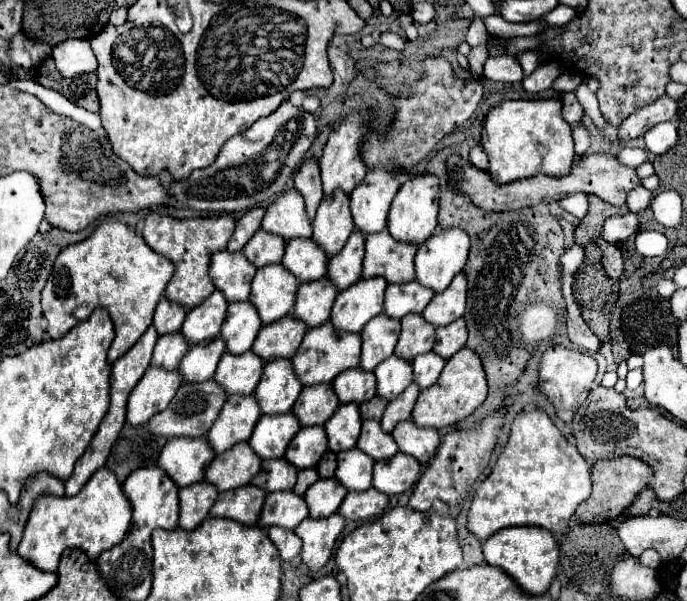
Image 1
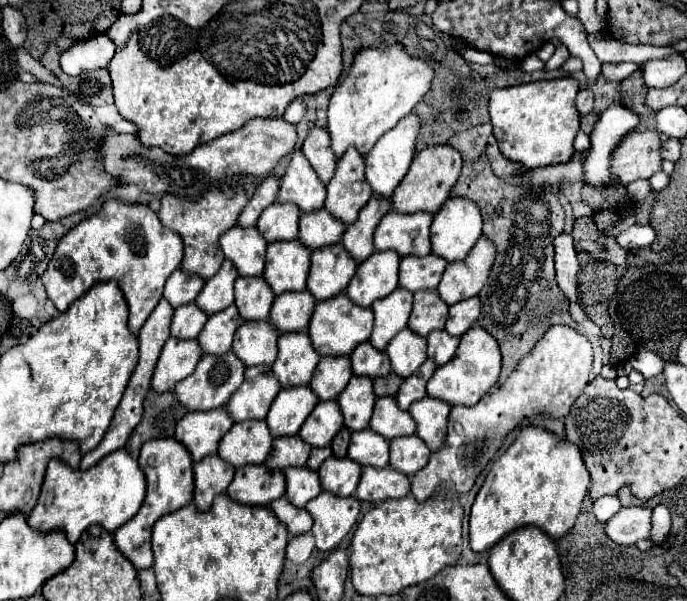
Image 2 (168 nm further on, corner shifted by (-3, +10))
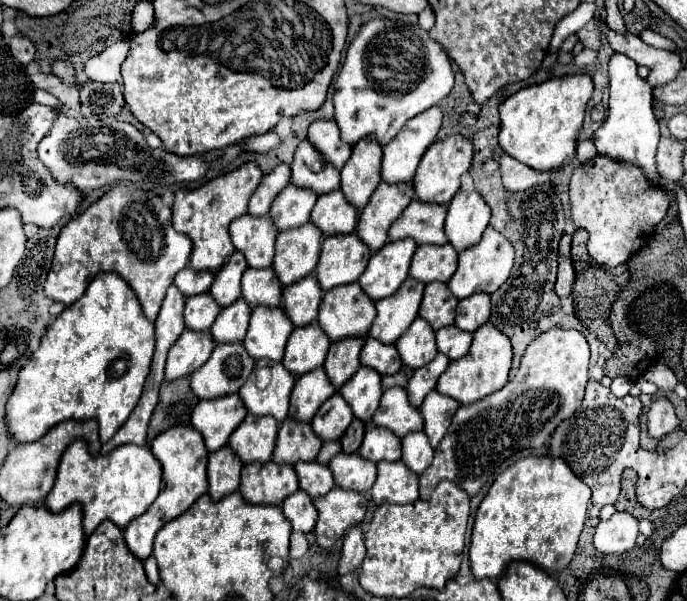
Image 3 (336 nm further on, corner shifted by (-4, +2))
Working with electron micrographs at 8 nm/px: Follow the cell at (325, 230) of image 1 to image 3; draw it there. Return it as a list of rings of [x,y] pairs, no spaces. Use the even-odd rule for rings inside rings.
[[[375,139],[359,141],[353,147],[351,159],[341,169],[341,191],[349,205],[361,211],[377,185],[381,183],[379,177],[379,163],[381,163],[381,147]]]

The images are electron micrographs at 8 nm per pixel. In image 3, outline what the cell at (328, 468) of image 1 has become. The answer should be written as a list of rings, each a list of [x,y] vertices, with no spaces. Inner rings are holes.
[[[353,419],[351,427],[343,433],[341,437],[341,447],[343,447],[343,453],[357,453],[361,441],[363,441],[363,431],[365,431],[365,425],[359,421],[359,419]]]

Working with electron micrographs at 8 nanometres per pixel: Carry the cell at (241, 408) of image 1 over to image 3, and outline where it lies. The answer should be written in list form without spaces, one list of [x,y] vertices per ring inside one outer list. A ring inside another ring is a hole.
[[[257,361],[255,369],[269,367],[271,371],[271,385],[265,391],[259,391],[255,387],[255,373],[249,377],[249,381],[239,389],[239,397],[247,409],[249,415],[265,417],[271,415],[279,423],[287,417],[289,409],[289,395],[295,385],[295,377],[283,367],[283,363],[273,361]]]

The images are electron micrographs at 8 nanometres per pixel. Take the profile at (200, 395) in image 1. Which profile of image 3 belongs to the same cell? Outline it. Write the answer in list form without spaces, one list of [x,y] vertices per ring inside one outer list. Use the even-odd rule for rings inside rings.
[[[241,343],[239,345],[217,345],[213,349],[211,357],[207,359],[207,363],[191,375],[191,391],[195,391],[195,397],[199,397],[201,401],[233,395],[249,379],[249,375],[253,371],[253,365],[255,365],[255,361],[251,357],[247,357]]]

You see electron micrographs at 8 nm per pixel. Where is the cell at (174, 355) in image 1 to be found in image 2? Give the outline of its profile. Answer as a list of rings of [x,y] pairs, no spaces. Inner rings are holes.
[[[196,303],[182,305],[176,309],[172,319],[172,335],[178,339],[196,339],[206,319],[208,315]]]

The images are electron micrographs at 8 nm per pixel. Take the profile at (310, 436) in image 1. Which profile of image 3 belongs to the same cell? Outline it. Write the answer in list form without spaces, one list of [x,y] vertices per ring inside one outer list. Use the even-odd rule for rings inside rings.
[[[335,393],[319,407],[315,417],[311,419],[311,427],[321,441],[337,441],[351,425],[351,421],[353,421],[351,407],[343,401],[339,393]]]

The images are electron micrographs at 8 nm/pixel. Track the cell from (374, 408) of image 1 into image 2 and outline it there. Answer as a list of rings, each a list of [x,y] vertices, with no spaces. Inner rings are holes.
[[[390,373],[390,375],[386,375],[386,377],[374,379],[374,393],[376,393],[378,397],[396,395],[400,383],[402,383],[402,379],[400,379],[396,373]]]

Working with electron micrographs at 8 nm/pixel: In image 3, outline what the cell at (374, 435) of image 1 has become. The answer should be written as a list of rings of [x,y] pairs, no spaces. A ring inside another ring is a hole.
[[[393,387],[387,389],[381,397],[381,405],[377,413],[373,415],[373,423],[377,427],[389,429],[399,439],[413,431],[423,431],[423,419],[419,415],[419,409],[411,407],[407,399],[407,391]]]

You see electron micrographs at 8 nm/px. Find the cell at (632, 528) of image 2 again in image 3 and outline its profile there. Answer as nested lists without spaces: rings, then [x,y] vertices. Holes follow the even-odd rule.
[[[615,513],[607,521],[599,521],[595,531],[595,547],[601,553],[627,553],[639,537],[639,521],[629,513]]]

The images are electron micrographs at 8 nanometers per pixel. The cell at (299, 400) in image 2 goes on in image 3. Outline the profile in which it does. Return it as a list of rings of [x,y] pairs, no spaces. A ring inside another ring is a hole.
[[[323,367],[305,373],[297,379],[293,391],[291,391],[291,405],[289,405],[289,417],[295,417],[295,421],[311,421],[317,409],[335,393],[333,385],[329,383]]]

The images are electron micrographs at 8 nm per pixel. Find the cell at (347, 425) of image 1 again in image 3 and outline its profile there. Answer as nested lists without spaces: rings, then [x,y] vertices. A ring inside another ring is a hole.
[[[361,367],[341,389],[339,393],[349,403],[355,419],[371,423],[373,413],[379,407],[381,399],[381,377],[373,369]]]

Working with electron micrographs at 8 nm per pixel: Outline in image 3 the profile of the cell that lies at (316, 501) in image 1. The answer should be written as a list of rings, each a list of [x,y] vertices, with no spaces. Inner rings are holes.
[[[339,453],[329,461],[329,469],[335,477],[335,485],[347,491],[357,491],[357,493],[365,493],[371,489],[371,485],[375,483],[375,463],[365,461],[363,457],[359,457],[359,453]]]

